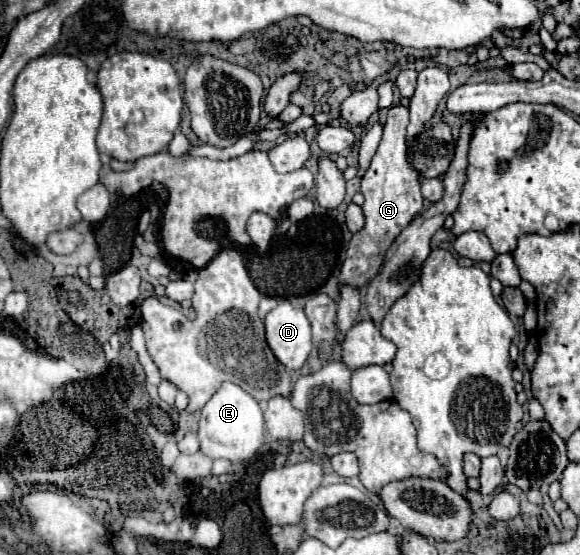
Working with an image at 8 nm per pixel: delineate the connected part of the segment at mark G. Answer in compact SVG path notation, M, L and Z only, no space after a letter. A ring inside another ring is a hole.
M393 105L387 111L387 121L383 125L383 137L377 147L377 153L371 159L369 169L361 179L361 193L365 197L363 213L365 227L357 231L347 249L347 259L339 273L339 285L351 285L361 289L367 285L375 273L379 273L383 265L383 257L391 247L391 241L411 223L411 219L423 209L423 197L419 189L419 177L413 167L407 163L407 145L405 145L405 129L409 123L409 107Z

